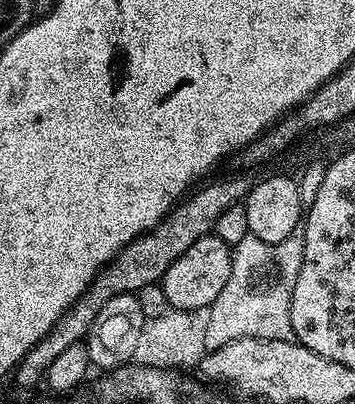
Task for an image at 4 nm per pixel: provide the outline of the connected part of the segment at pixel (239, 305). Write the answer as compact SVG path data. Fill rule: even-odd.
M301 222L299 223L298 226L296 226L293 234L290 235L289 238L285 240L285 242L279 245L269 245L261 241L261 238L257 237L257 235L253 234L252 232L247 232L245 234L245 237L241 238L239 242L232 245L229 279L227 282L225 282L224 289L221 290L217 298L215 298L214 302L212 303L213 307L215 307L215 310L213 310L213 318L211 318L211 326L209 326L209 336L207 336L207 344L209 344L209 346L215 347L215 349L221 349L229 342L236 341L237 338L245 338L245 337L269 338L270 340L277 340L277 341L287 341L287 340L292 341L294 339L294 336L292 334L292 290L291 284L287 283L287 281L289 282L294 281L295 276L299 273L299 268L303 262L303 254L304 254L304 223ZM275 268L277 268L280 276L283 279L287 280L285 284L261 284L259 282L255 282L259 278L263 277L266 274L266 272L271 272Z

